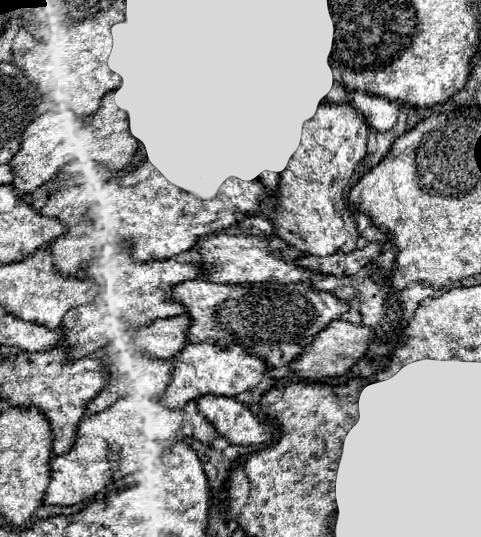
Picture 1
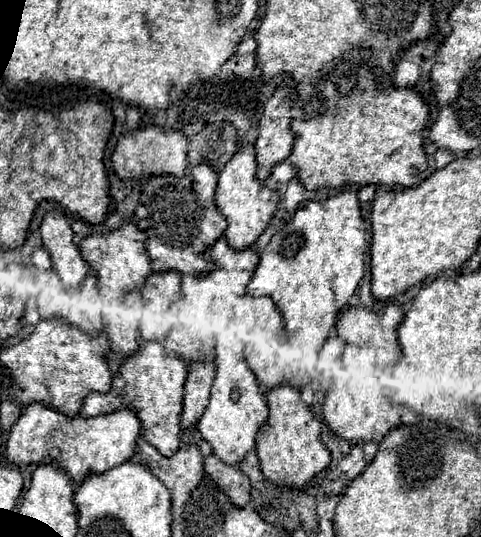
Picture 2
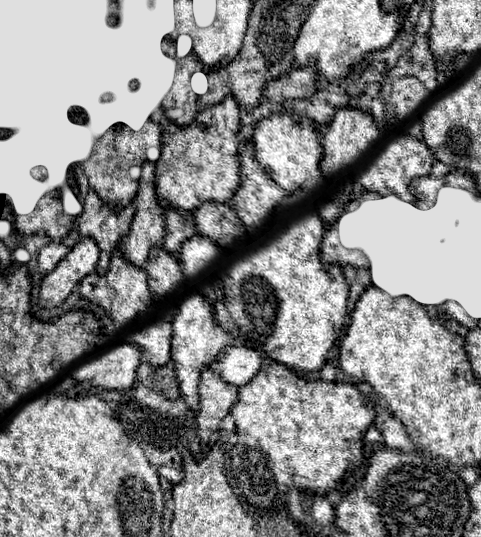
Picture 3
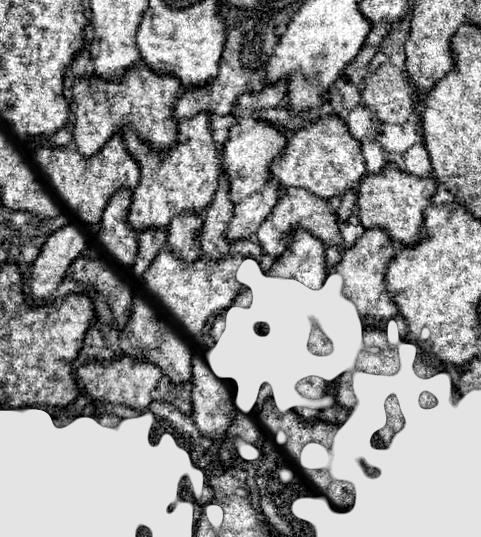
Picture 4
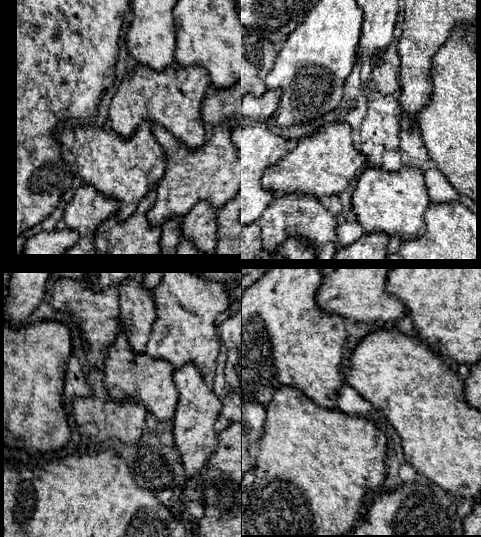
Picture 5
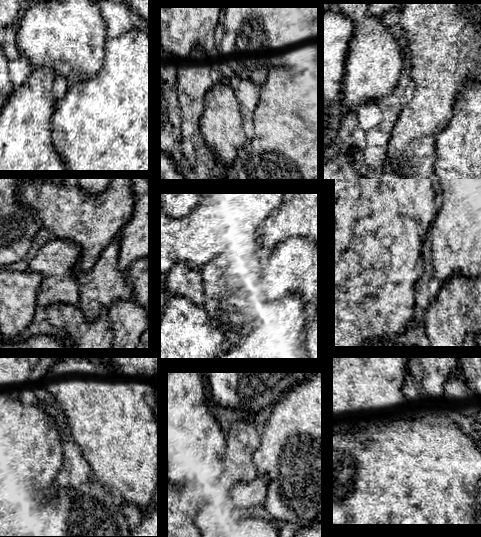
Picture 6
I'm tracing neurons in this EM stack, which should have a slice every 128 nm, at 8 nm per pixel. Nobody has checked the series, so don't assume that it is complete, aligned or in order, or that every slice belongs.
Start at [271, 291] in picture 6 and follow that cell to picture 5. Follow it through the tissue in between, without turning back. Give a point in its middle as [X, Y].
[292, 214]

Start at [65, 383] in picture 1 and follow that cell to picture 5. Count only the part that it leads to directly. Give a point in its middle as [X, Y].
[213, 173]

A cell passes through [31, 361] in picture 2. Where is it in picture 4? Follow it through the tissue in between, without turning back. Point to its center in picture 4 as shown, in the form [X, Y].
[82, 185]

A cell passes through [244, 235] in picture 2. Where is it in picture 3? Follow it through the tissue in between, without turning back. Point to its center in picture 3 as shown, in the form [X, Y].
[198, 337]

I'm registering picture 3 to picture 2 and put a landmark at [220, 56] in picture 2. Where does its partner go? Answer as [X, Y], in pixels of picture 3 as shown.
[143, 449]

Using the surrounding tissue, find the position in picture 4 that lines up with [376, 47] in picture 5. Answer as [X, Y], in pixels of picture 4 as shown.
[380, 61]

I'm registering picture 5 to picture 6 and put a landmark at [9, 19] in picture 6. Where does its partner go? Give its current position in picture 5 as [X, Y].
[334, 203]

